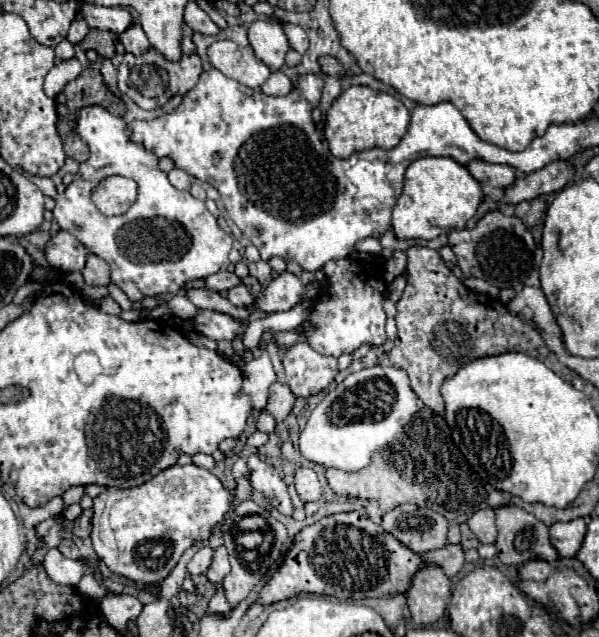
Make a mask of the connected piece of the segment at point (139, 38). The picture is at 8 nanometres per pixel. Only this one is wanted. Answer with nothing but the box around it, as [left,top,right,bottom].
[118,22,150,56]

